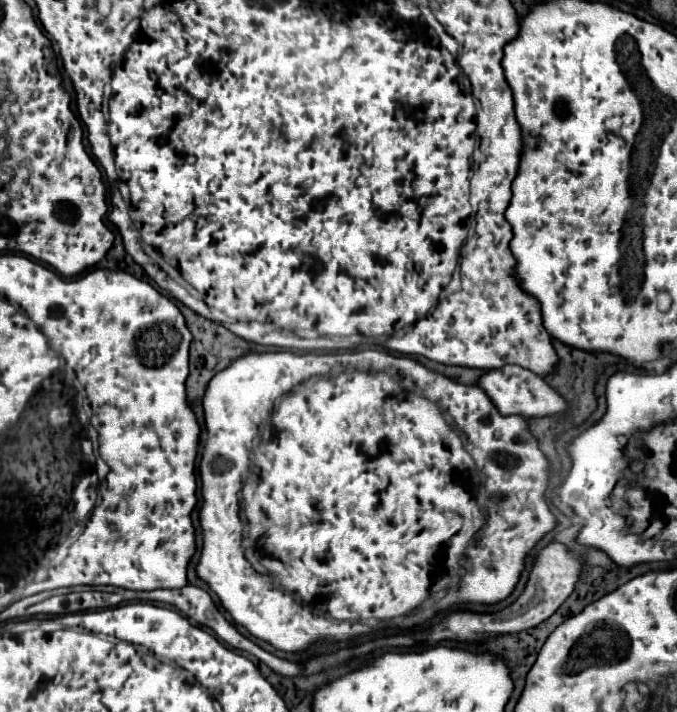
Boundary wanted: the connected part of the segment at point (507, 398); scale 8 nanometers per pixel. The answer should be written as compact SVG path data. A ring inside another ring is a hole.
M503 366L501 370L489 370L481 376L479 386L489 394L489 398L497 404L501 414L519 414L525 418L543 418L565 414L569 410L567 400L553 390L541 376L521 368L521 366Z

